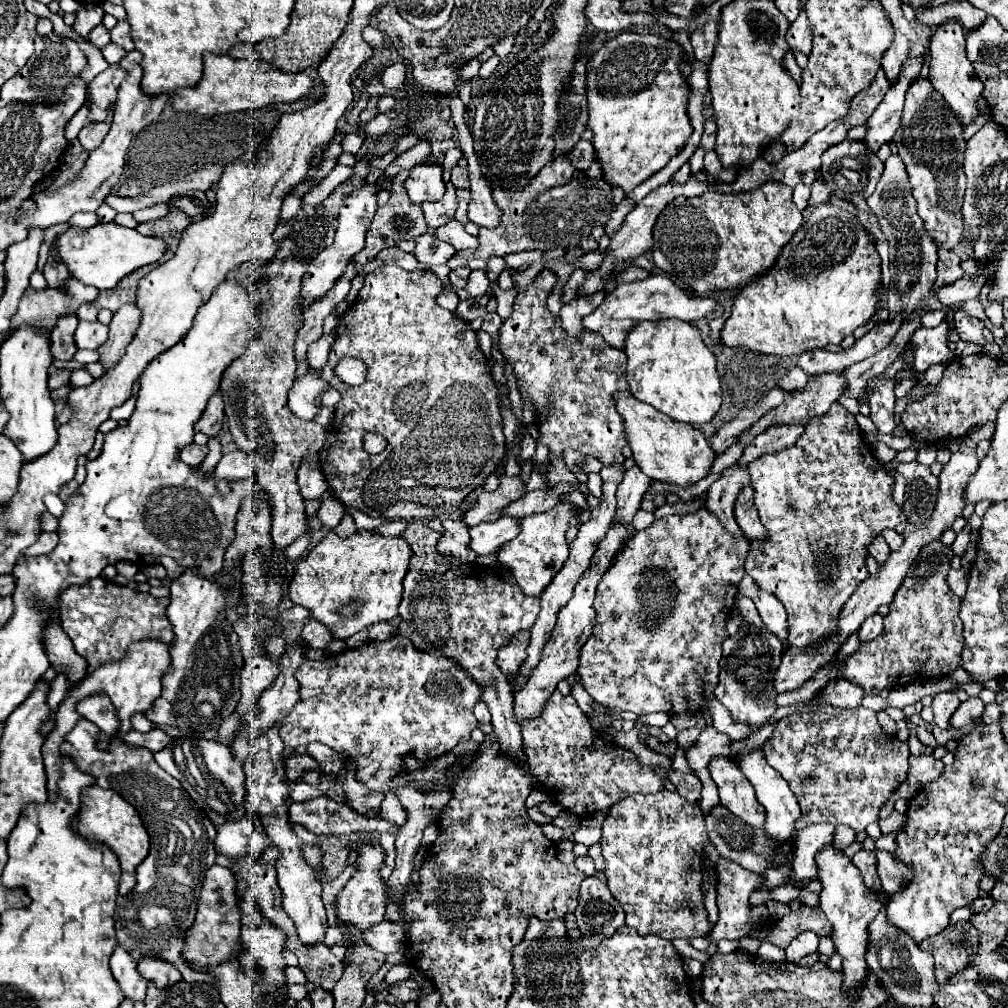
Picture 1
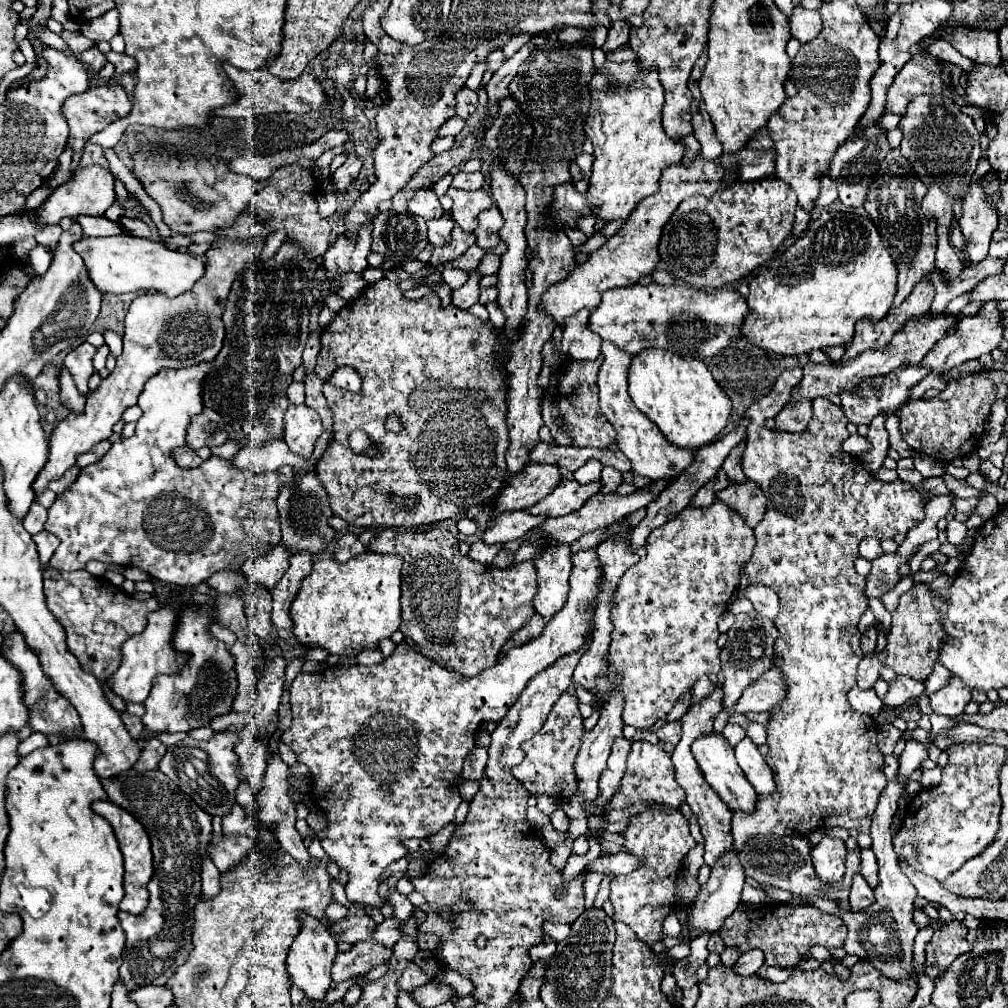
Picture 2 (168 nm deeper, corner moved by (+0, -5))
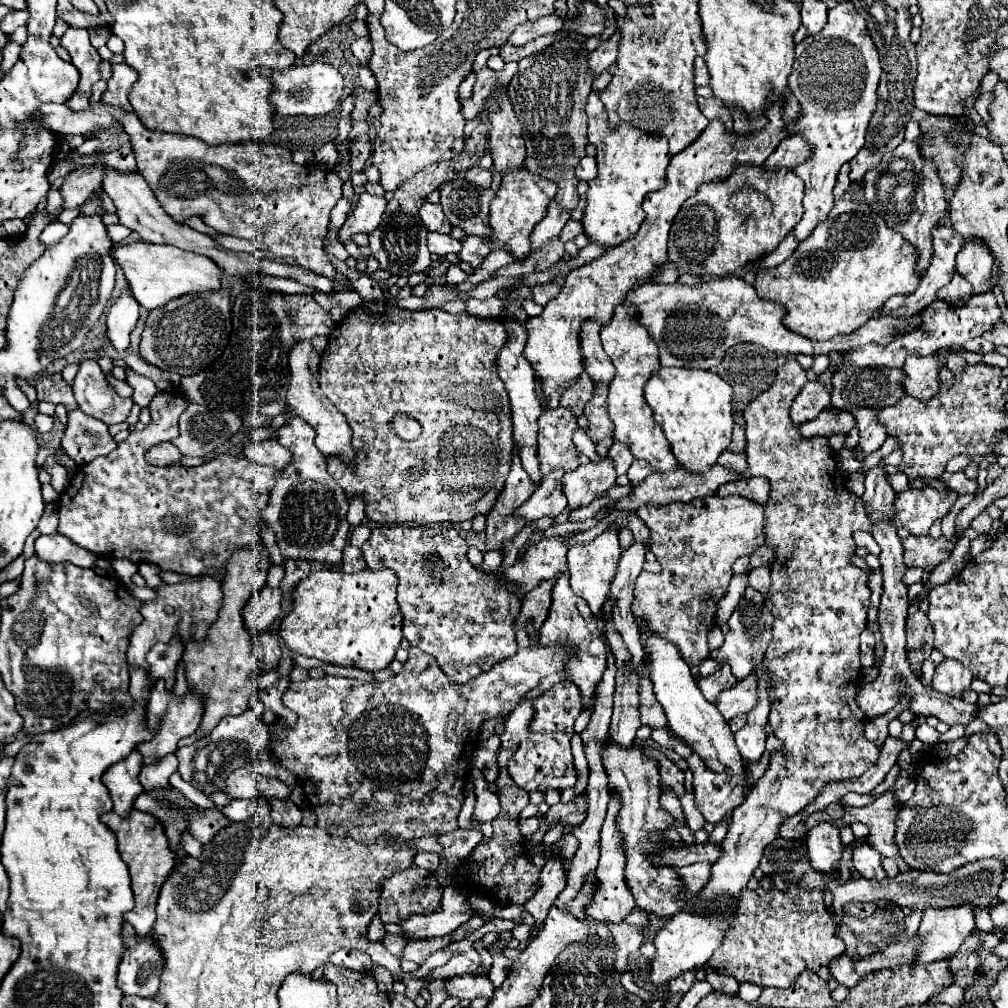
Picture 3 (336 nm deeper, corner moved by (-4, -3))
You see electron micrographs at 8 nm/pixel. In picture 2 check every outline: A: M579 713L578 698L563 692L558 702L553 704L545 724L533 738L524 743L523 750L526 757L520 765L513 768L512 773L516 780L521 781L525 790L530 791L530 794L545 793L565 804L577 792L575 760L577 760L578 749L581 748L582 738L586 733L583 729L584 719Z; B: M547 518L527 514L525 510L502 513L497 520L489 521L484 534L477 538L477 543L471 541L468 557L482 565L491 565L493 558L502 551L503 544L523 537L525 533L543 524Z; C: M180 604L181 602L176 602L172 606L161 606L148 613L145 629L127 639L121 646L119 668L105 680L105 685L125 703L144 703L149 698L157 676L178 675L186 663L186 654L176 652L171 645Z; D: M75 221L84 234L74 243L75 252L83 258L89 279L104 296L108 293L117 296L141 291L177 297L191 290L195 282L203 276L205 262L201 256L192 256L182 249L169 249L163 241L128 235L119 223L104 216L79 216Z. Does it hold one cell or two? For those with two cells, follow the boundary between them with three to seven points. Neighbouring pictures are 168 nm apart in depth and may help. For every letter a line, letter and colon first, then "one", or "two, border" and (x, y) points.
A: one
B: two, border (480, 537), (483, 542), (488, 544), (502, 544)
C: one
D: two, border (122, 230), (119, 234), (112, 234), (110, 236), (84, 236)

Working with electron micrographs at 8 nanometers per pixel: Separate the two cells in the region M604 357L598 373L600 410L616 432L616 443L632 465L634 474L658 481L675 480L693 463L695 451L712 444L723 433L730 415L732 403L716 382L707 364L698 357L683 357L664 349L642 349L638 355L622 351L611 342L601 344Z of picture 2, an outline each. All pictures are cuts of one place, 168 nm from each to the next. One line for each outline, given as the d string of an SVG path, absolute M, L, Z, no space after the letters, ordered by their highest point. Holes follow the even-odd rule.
M611 342L601 344L600 354L604 359L601 362L597 381L599 405L606 420L609 420L609 424L616 432L616 443L619 450L629 459L634 474L639 474L652 481L675 480L684 469L693 463L695 451L690 451L689 448L674 447L662 436L653 421L644 416L642 412L638 412L628 393L628 370L633 356L613 346Z
M642 349L638 355L633 356L628 370L628 393L638 412L653 421L670 444L678 448L689 448L690 451L712 444L723 433L732 414L731 400L716 382L704 360L679 356L664 349Z

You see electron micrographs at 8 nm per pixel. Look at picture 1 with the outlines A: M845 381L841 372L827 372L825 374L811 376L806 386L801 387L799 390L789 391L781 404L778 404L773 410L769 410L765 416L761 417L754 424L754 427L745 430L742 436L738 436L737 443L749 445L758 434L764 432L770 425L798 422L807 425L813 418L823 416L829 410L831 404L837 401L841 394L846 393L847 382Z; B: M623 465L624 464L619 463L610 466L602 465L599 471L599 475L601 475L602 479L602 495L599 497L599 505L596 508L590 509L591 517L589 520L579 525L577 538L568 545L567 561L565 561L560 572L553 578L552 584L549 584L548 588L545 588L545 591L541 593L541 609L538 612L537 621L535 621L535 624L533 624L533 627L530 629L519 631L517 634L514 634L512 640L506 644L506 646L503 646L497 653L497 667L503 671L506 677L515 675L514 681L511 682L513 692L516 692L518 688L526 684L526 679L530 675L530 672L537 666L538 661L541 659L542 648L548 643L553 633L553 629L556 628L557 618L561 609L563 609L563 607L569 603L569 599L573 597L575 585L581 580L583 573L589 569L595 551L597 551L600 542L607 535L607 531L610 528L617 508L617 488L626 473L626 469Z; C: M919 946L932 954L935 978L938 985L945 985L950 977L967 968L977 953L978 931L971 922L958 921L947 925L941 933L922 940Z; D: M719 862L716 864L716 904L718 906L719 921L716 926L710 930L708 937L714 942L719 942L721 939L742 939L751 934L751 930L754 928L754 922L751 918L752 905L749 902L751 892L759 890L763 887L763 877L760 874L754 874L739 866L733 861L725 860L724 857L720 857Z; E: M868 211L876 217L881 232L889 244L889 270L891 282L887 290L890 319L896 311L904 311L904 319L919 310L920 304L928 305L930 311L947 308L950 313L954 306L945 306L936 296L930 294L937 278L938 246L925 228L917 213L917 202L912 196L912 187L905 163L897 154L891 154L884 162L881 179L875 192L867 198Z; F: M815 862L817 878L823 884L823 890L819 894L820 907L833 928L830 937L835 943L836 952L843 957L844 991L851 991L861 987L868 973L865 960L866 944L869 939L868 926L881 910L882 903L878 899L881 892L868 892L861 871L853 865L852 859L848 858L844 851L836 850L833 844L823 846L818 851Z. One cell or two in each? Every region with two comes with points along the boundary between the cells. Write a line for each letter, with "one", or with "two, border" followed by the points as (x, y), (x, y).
A: one
B: two, border (530, 629), (529, 640), (525, 648), (526, 655), (515, 674)
C: one
D: one
E: one
F: one

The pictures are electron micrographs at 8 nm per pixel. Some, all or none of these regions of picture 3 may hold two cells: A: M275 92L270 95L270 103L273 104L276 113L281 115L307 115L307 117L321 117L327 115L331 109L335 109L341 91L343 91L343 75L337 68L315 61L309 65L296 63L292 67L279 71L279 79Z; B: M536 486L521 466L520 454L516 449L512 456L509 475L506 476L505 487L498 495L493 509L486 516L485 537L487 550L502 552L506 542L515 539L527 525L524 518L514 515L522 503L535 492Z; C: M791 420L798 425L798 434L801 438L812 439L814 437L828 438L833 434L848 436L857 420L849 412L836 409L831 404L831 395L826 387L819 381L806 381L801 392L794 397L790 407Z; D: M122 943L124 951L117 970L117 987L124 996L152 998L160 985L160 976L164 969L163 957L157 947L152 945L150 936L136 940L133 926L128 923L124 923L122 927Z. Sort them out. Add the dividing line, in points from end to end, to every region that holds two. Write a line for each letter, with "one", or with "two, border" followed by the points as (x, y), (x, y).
A: one
B: one
C: two, border (830, 404), (814, 418), (802, 422), (798, 426)
D: one

